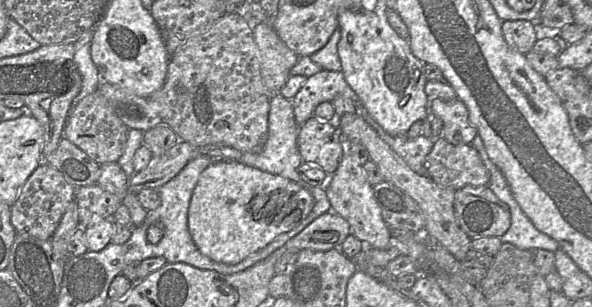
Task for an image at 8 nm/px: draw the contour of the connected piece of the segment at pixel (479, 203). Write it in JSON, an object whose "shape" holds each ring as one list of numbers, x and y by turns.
{"shape":[[467,185,455,190,455,216,471,238,501,237,511,225,511,213,487,186]]}

